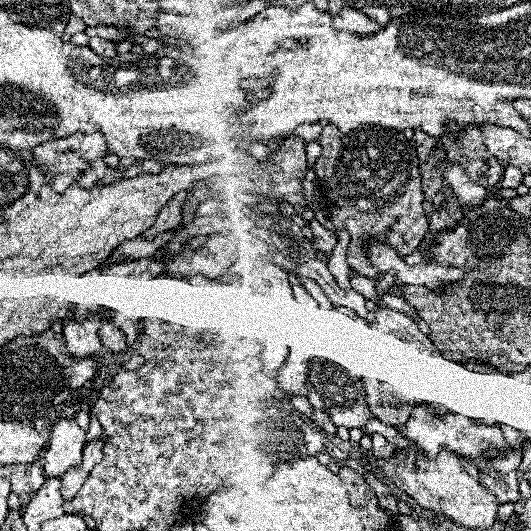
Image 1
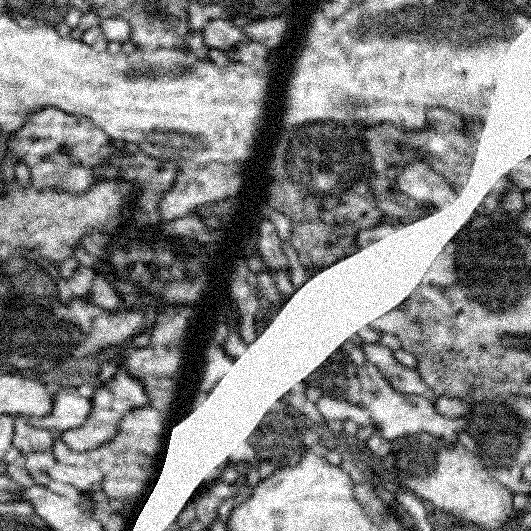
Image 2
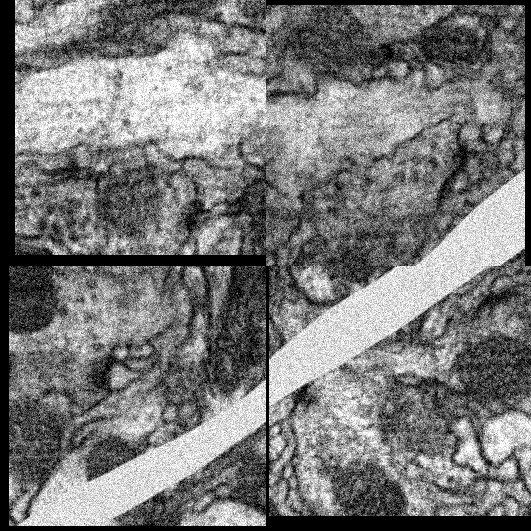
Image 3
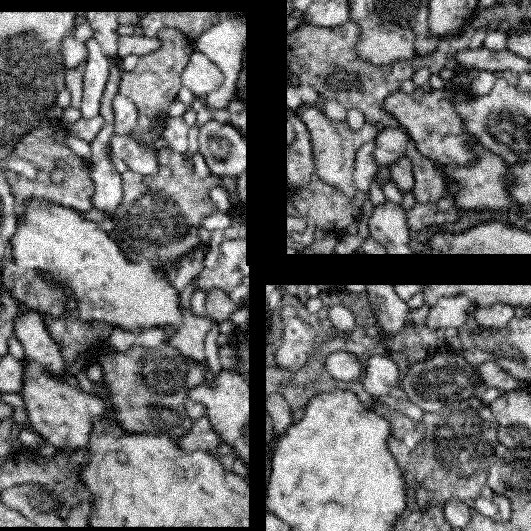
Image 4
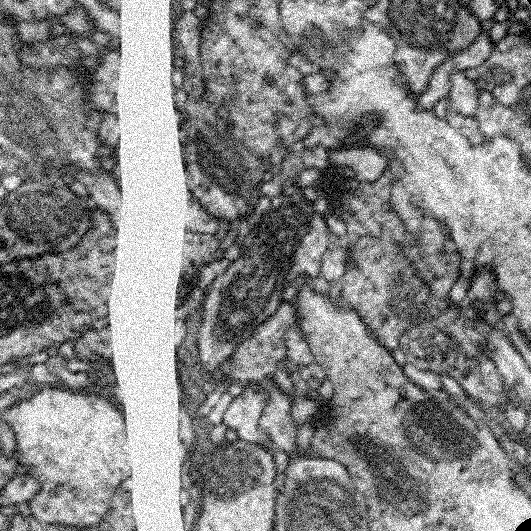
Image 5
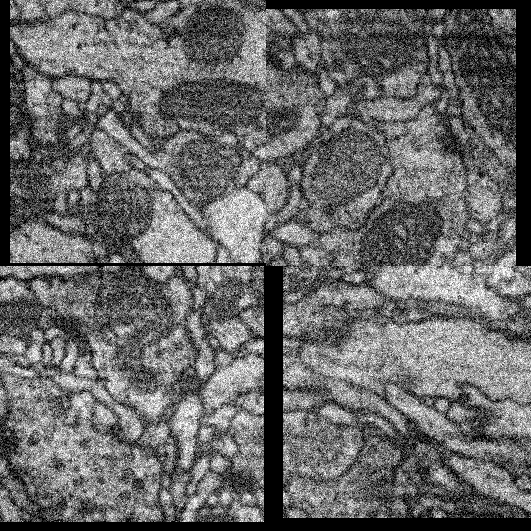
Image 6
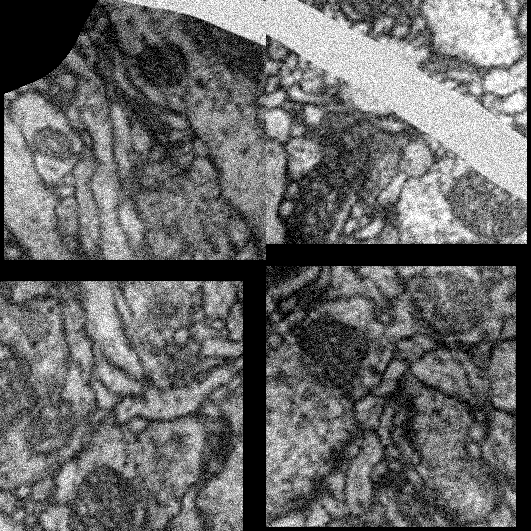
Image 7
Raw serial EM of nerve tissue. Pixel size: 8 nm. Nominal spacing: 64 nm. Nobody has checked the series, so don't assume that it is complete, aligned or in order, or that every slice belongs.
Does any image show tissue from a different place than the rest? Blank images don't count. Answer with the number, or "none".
4

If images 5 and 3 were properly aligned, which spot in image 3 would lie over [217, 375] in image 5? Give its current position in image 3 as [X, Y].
[197, 415]

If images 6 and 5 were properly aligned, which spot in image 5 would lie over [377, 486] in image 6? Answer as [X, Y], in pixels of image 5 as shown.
[410, 303]

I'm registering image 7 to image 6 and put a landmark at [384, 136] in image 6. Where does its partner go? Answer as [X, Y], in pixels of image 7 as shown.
[405, 295]

